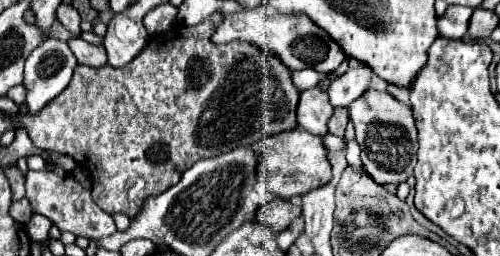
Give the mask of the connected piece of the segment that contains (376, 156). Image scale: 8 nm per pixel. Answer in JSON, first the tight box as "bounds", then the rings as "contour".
{"bounds":[348,90,418,184],"contour":[[[368,90],[348,106],[348,112],[350,112],[350,120],[356,126],[356,140],[362,148],[360,160],[364,164],[364,170],[378,184],[406,182],[414,172],[416,150],[418,150],[416,124],[410,106],[398,102],[388,92]]]}

